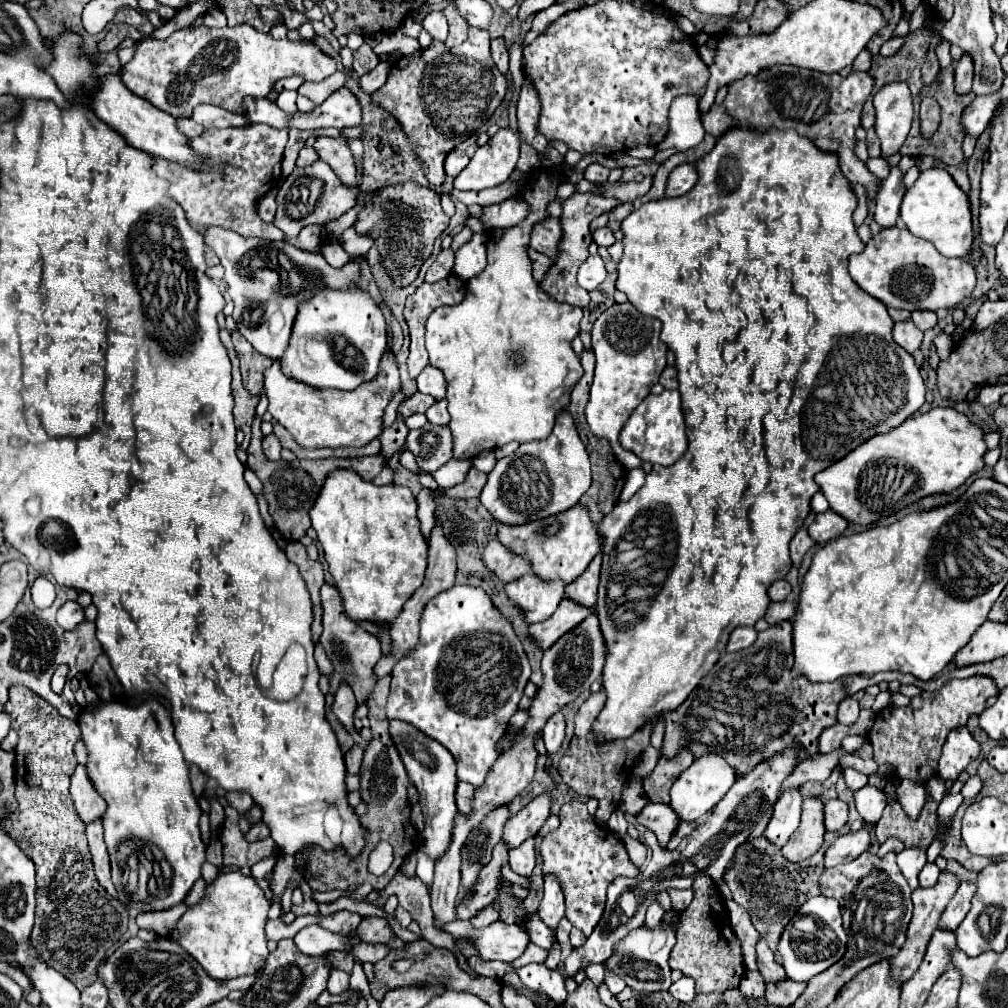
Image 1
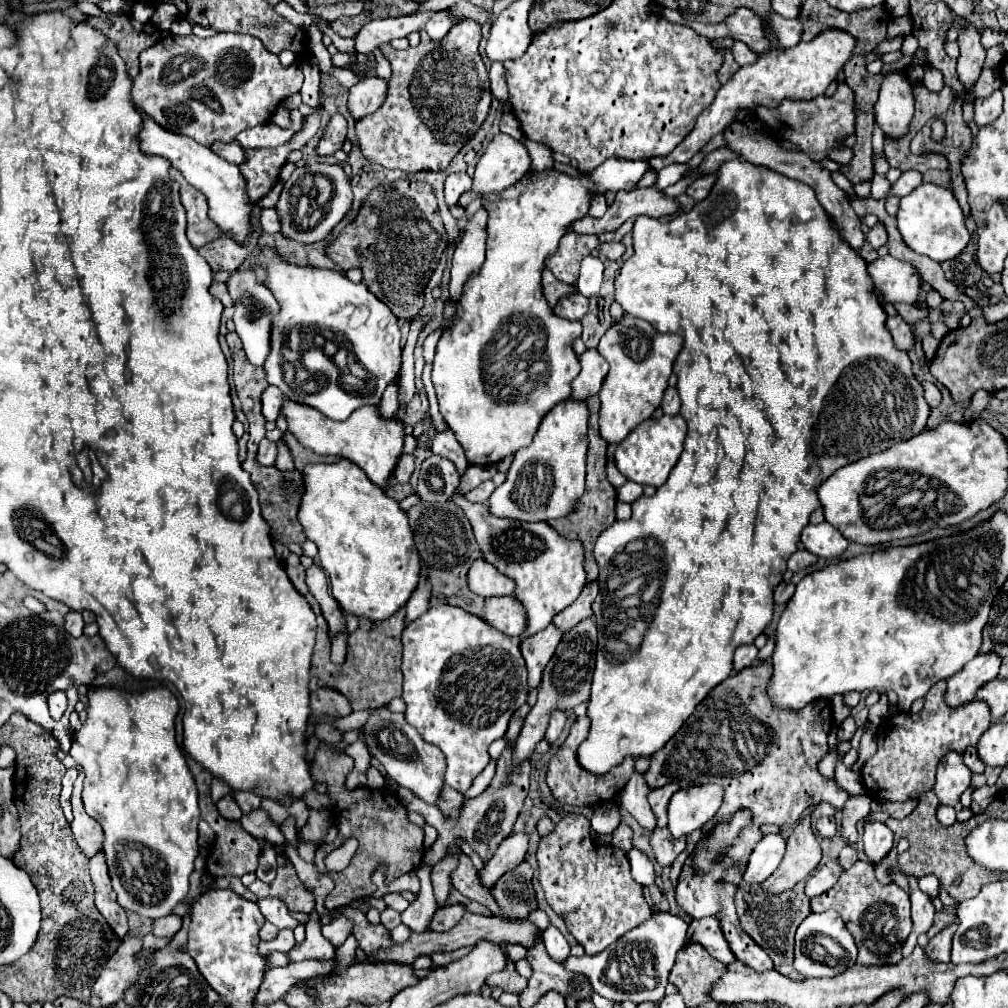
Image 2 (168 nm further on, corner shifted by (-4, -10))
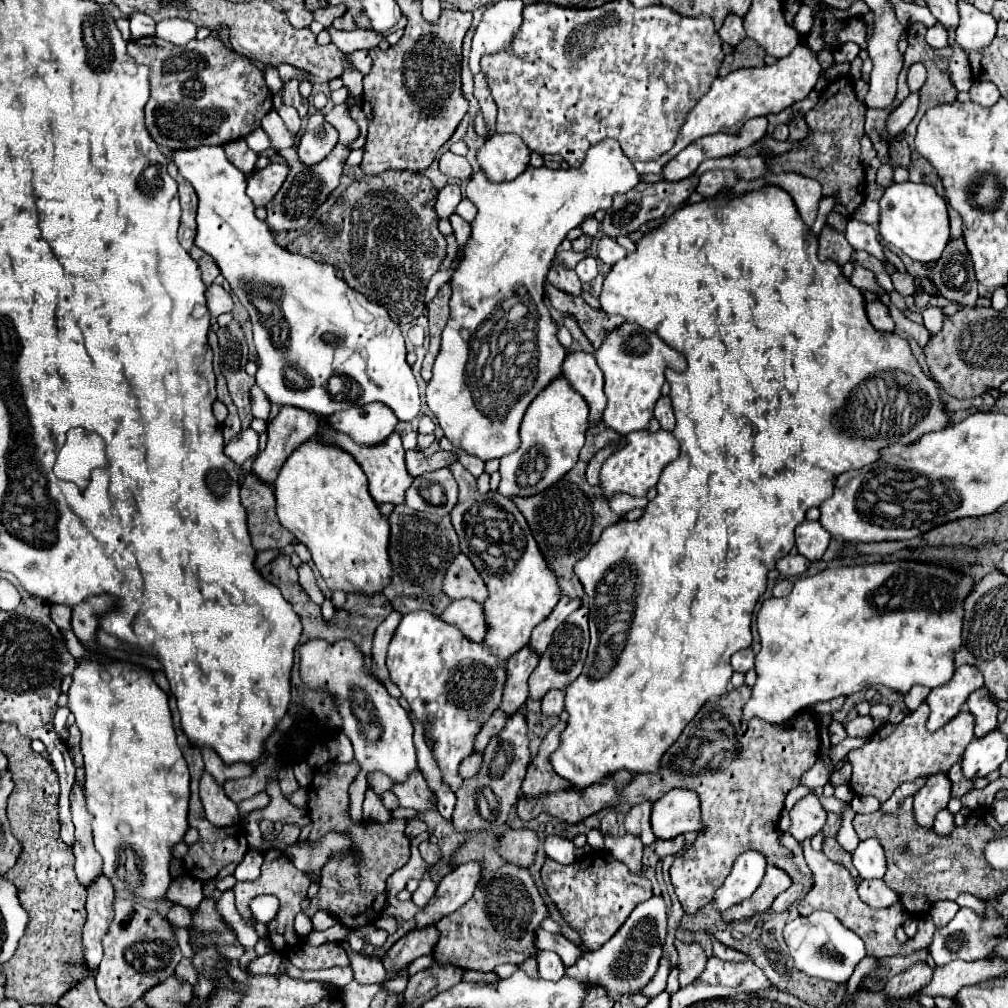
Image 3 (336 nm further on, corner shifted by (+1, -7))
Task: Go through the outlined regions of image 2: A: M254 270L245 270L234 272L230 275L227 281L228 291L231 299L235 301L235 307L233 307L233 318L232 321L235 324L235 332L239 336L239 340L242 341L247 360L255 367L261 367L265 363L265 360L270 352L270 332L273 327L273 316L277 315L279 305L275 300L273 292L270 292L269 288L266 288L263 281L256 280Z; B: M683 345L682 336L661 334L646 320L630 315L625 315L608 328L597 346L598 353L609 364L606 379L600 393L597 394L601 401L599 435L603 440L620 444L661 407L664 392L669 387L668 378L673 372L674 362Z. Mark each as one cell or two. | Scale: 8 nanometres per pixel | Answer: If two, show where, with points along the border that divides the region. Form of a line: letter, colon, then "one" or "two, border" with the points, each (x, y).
A: one
B: one

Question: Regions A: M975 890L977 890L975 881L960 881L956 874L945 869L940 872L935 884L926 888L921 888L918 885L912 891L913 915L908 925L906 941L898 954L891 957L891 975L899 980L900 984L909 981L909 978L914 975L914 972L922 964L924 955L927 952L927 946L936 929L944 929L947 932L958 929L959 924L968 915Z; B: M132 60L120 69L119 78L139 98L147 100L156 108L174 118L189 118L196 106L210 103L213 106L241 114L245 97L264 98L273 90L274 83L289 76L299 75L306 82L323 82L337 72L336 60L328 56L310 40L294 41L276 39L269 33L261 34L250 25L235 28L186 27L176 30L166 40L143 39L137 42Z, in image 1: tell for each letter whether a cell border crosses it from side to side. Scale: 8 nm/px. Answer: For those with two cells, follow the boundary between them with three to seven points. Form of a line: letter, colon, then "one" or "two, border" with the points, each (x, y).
A: two, border (961, 881), (938, 918), (939, 928)
B: one

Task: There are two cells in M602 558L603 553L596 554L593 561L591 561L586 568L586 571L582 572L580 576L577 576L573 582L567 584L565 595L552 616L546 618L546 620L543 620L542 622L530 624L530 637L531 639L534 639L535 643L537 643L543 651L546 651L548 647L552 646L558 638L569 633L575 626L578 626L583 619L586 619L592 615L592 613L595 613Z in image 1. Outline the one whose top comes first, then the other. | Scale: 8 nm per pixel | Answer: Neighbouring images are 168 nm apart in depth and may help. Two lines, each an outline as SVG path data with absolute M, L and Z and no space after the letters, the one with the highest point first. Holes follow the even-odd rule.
M598 553L590 562L585 572L577 576L566 586L565 598L586 607L595 606L600 584L600 573L603 553Z
M564 596L552 616L542 622L530 624L530 637L543 651L546 651L558 638L569 633L592 613L595 613L595 606L578 605L577 602Z

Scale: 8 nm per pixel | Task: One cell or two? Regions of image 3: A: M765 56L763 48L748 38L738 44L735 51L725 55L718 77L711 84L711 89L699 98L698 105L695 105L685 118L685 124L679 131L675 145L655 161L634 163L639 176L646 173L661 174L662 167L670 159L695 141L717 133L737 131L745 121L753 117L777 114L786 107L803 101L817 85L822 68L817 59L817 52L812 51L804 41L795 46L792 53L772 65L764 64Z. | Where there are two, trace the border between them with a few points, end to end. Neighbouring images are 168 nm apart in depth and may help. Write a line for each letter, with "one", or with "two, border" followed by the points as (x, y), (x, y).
A: two, border (763, 64), (739, 67), (731, 70), (724, 76), (718, 76)

